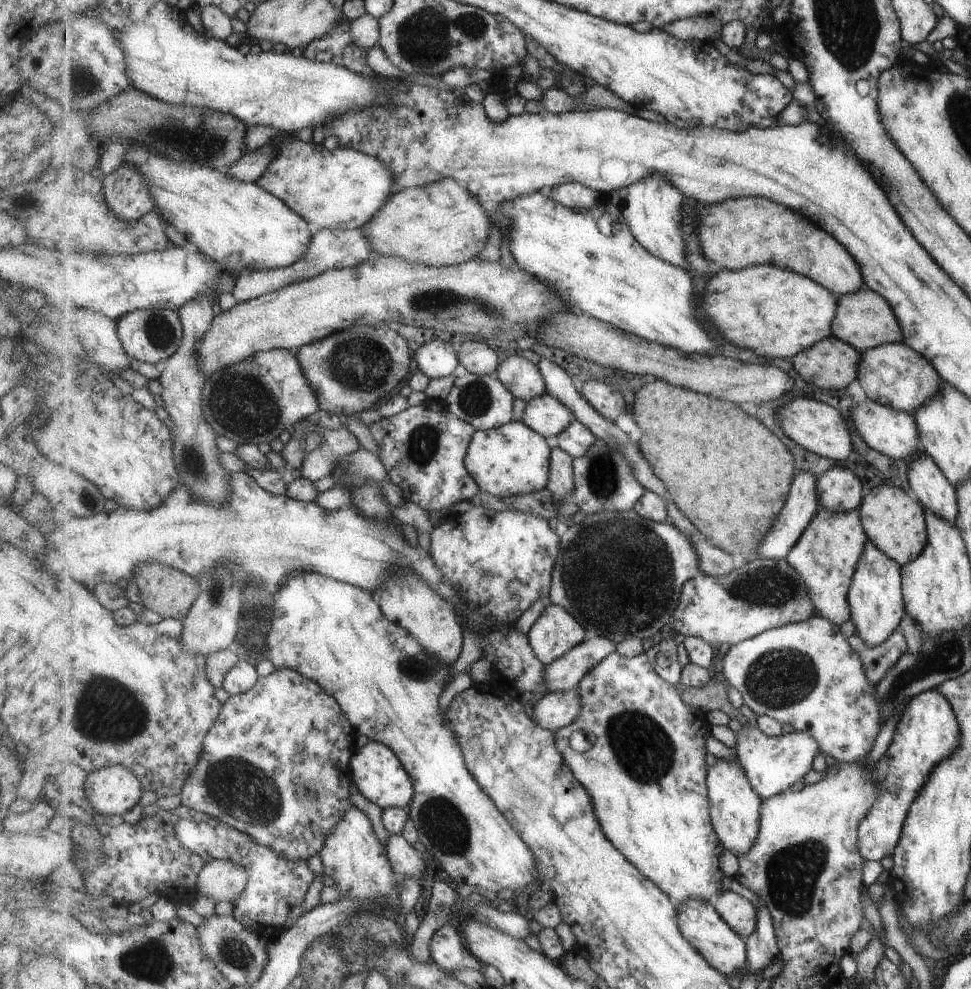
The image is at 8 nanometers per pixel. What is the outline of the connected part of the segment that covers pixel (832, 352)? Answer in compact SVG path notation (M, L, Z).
M832 335L821 343L803 350L792 359L792 367L801 374L812 386L827 391L839 391L846 388L860 375L862 353L851 344L841 341Z

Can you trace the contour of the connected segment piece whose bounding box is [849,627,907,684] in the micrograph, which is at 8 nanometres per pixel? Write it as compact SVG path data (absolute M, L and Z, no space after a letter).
M900 627L877 646L865 644L865 640L858 633L849 637L849 642L861 654L867 676L873 684L881 680L885 672L907 652L907 640Z

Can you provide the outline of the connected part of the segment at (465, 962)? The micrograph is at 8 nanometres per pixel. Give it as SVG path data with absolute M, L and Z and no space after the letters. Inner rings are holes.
M445 924L433 934L430 948L433 961L447 971L468 968L482 972L485 966L469 950L464 936L461 936L461 932L453 924Z

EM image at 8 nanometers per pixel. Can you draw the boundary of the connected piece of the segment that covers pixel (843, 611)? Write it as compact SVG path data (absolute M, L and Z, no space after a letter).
M821 509L805 530L804 536L795 544L793 551L789 552L786 560L801 574L809 596L813 598L817 617L827 618L837 625L851 620L849 590L867 542L868 536L859 509L845 513Z

